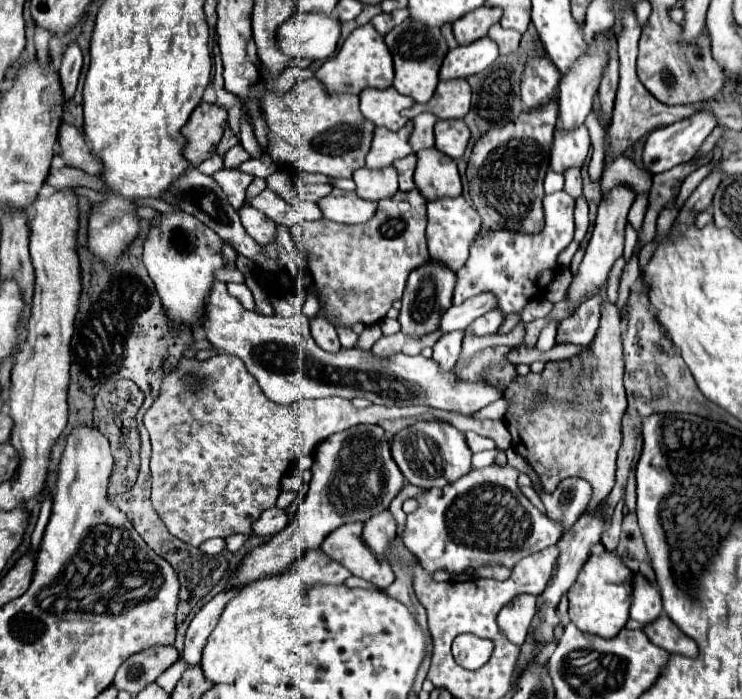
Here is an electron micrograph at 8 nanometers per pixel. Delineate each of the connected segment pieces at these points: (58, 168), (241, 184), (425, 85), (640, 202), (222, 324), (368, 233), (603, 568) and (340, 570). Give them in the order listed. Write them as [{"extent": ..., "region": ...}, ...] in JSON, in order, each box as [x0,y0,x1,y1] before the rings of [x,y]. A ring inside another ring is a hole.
[{"extent":[46,156,86,190],"region":[[[54,156],[52,168],[50,168],[50,178],[46,180],[46,184],[50,184],[54,190],[74,188],[74,186],[78,186],[78,180],[80,180],[82,176],[86,176],[84,170],[70,168],[70,166],[62,164],[62,158],[60,158],[60,156]]]},{"extent":[212,168,254,208],"region":[[[222,168],[212,174],[212,178],[220,184],[220,188],[226,192],[232,208],[240,208],[246,198],[246,188],[254,180],[252,174],[244,174],[240,170],[228,170]]]},{"extent":[384,20,448,102],"region":[[[404,20],[400,26],[392,28],[386,36],[384,36],[392,58],[394,58],[394,82],[392,86],[406,96],[412,96],[414,102],[428,102],[436,90],[438,84],[438,70],[442,66],[442,60],[448,52],[448,44],[442,36],[440,30],[432,28],[432,26],[424,26],[422,22],[412,22],[412,20]]]},{"extent":[627,194,648,231],"region":[[[639,194],[636,196],[632,204],[627,221],[638,231],[643,223],[643,219],[648,207],[648,196],[646,194]]]},{"extent":[204,282,502,414],"region":[[[216,282],[212,286],[212,294],[208,298],[206,306],[206,318],[204,318],[204,332],[206,338],[222,352],[238,356],[248,372],[258,380],[262,392],[276,404],[288,406],[298,402],[300,398],[330,398],[330,396],[340,396],[346,400],[352,398],[366,398],[372,404],[382,404],[382,406],[432,406],[440,410],[450,410],[450,412],[462,412],[462,414],[474,414],[480,408],[488,406],[490,402],[498,400],[502,396],[500,388],[494,388],[490,384],[474,384],[474,382],[464,382],[456,378],[452,372],[440,372],[436,362],[432,358],[424,358],[422,354],[418,356],[408,356],[408,354],[392,354],[390,358],[376,358],[372,350],[338,350],[336,354],[322,350],[314,338],[310,336],[308,328],[308,318],[304,314],[282,318],[282,316],[260,316],[256,312],[244,310],[244,306],[232,298],[226,290],[224,282]]]},{"extent":[290,190,428,328],"region":[[[398,190],[392,198],[380,200],[374,218],[364,224],[338,224],[322,218],[316,222],[302,222],[290,230],[296,246],[308,250],[314,290],[318,292],[322,310],[330,318],[334,318],[338,326],[352,328],[354,324],[364,324],[364,326],[378,324],[392,308],[392,302],[402,298],[408,274],[420,264],[424,264],[424,260],[428,260],[426,204],[428,200],[420,194],[420,190],[410,190],[410,192]]]},{"extent":[568,550,632,638],"region":[[[604,550],[598,556],[590,556],[578,574],[576,584],[568,590],[570,620],[588,634],[614,638],[628,622],[628,610],[632,604],[632,576],[622,556],[614,550]]]},{"extent":[296,550,350,584],"region":[[[308,550],[296,562],[296,570],[300,572],[306,584],[342,584],[350,574],[348,568],[340,566],[340,562],[330,560],[322,550]]]}]

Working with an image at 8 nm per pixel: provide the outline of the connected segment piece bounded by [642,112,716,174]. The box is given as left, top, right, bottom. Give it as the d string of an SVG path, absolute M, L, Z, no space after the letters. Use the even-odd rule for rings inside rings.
M700 112L700 114L694 114L692 118L686 118L686 120L680 120L672 126L662 126L662 128L656 128L654 132L650 132L650 136L646 138L646 144L644 144L644 150L642 150L642 164L648 172L652 174L660 174L660 172L666 172L670 170L672 166L678 166L678 164L684 164L684 162L690 162L696 152L702 148L704 140L708 138L708 134L716 128L716 120L712 114L708 112Z

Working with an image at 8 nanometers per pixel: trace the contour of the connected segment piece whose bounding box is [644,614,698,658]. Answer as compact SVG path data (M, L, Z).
M662 614L662 618L652 622L650 626L646 626L644 632L652 644L664 648L670 654L680 654L680 656L688 656L688 658L698 656L696 642L692 638L688 638L684 632L680 632L680 628L666 614Z

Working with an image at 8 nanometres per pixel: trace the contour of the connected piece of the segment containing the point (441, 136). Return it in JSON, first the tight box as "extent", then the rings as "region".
{"extent":[434,118,470,160],"region":[[[462,118],[438,120],[434,126],[434,136],[436,136],[436,148],[454,160],[464,156],[470,142],[470,130]]]}

